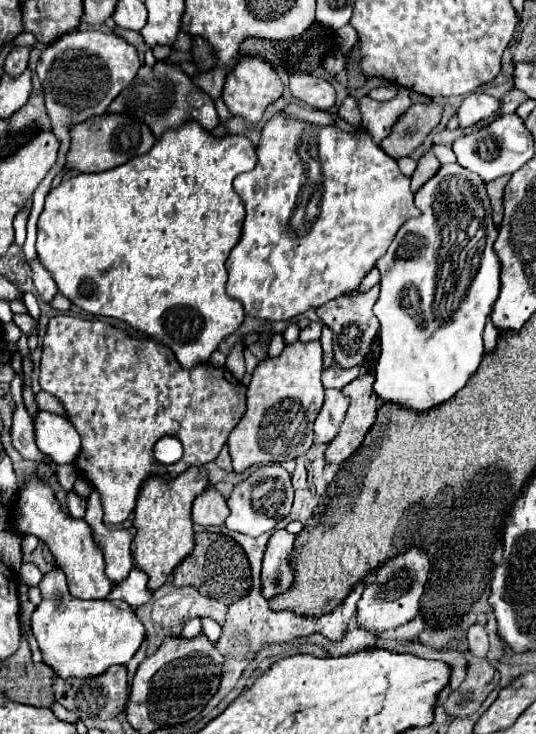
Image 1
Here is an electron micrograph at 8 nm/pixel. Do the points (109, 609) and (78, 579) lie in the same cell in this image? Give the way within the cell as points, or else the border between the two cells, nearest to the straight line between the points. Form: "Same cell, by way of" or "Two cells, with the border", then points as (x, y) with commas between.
Two cells, with the border (54, 567), (60, 568), (64, 572), (64, 575), (66, 576), (68, 582), (70, 593), (73, 596), (76, 596), (77, 598), (91, 600), (106, 599)

